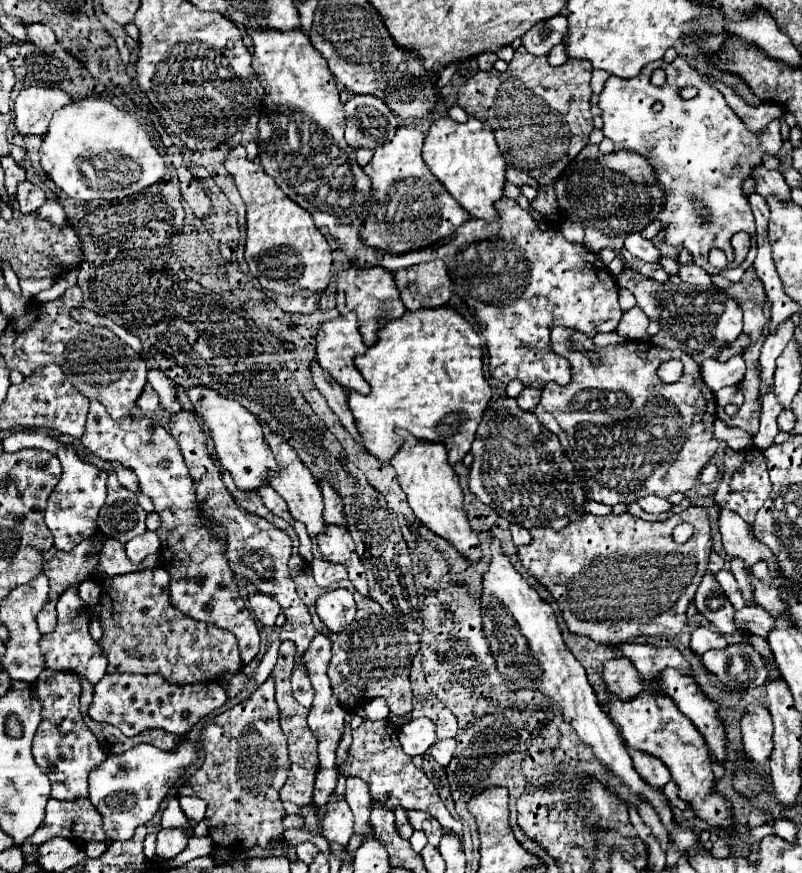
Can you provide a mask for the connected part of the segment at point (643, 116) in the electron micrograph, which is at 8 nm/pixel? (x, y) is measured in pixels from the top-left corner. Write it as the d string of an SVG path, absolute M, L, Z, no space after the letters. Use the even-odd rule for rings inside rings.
M677 58L675 62L665 62L665 60L657 60L647 64L647 68L643 68L643 72L635 78L619 78L619 76L609 76L609 80L605 82L605 88L599 96L599 108L601 108L601 116L603 116L603 134L605 138L613 140L615 150L629 150L629 152L639 152L641 156L647 156L647 162L651 164L651 168L655 168L655 180L659 180L659 184L663 184L663 192L667 192L667 204L663 204L663 212L659 212L657 220L663 224L663 236L665 236L665 244L679 250L685 248L691 252L693 262L697 266L701 266L703 270L707 270L709 274L721 274L731 282L741 282L745 270L753 264L755 260L755 222L753 222L753 212L747 200L747 194L743 192L743 182L747 178L751 178L751 172L755 166L761 166L761 160L765 154L769 156L777 156L777 152L781 150L781 132L779 132L779 120L773 120L767 124L767 128L763 128L761 132L751 132L745 122L727 106L723 94L711 86L707 86L707 82L703 82L697 74L697 70L693 70L683 58ZM655 68L663 68L667 72L667 82L663 86L653 86L649 82L651 72ZM695 86L699 88L699 94L691 100L685 100L679 96L681 88L689 88ZM655 100L663 102L663 110L655 112L651 106ZM737 232L747 232L751 236L751 248L747 258L737 266L737 268L729 268L729 270L719 270L713 268L707 262L707 256L711 252L711 248L721 248L727 254L727 260L733 262L735 260L735 250L731 246L731 236Z

